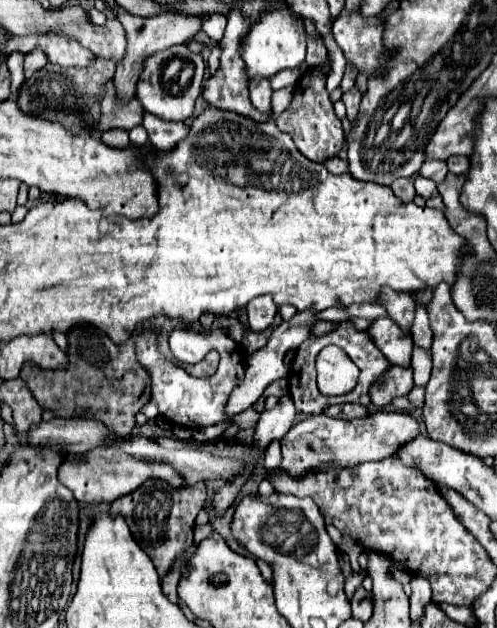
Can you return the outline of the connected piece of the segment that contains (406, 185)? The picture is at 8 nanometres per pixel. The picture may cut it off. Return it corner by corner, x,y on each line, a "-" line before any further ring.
398,179
398,181
394,181
390,187
392,187
394,195
400,197
402,201
412,201
414,195
416,195
416,191
414,191
414,181
412,181
412,179

